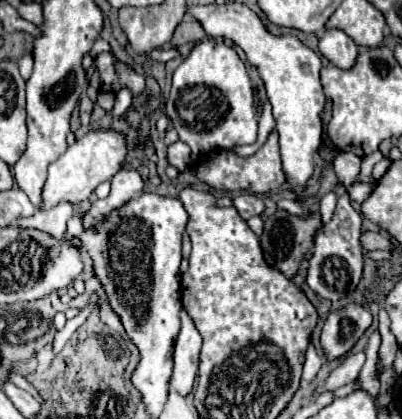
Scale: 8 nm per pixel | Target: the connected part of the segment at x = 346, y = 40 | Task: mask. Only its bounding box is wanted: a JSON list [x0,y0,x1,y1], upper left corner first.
[319,29,359,69]

